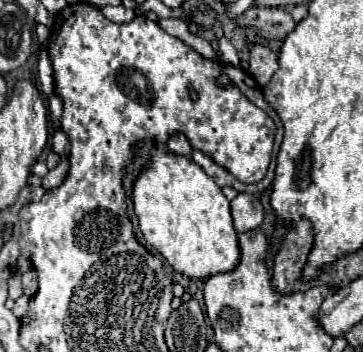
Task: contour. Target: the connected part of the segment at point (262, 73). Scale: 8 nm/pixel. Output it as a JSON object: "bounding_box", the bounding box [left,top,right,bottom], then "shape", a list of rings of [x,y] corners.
{"bounding_box":[248,46,278,86],"shape":[[[250,46],[250,68],[248,72],[256,78],[256,82],[260,86],[268,84],[272,74],[278,70],[278,62],[276,62],[276,52],[264,48],[264,46]]]}

